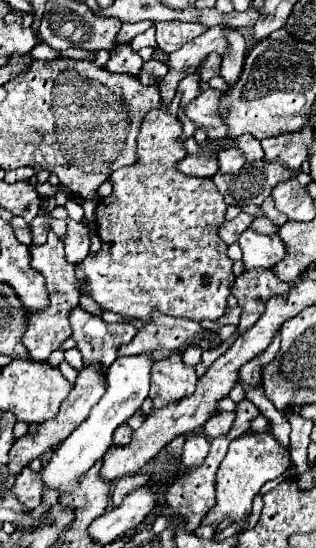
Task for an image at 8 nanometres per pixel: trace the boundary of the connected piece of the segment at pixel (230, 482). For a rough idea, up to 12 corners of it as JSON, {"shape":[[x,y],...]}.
{"shape":[[270,432],[232,440],[202,526],[242,520],[290,466]]}

